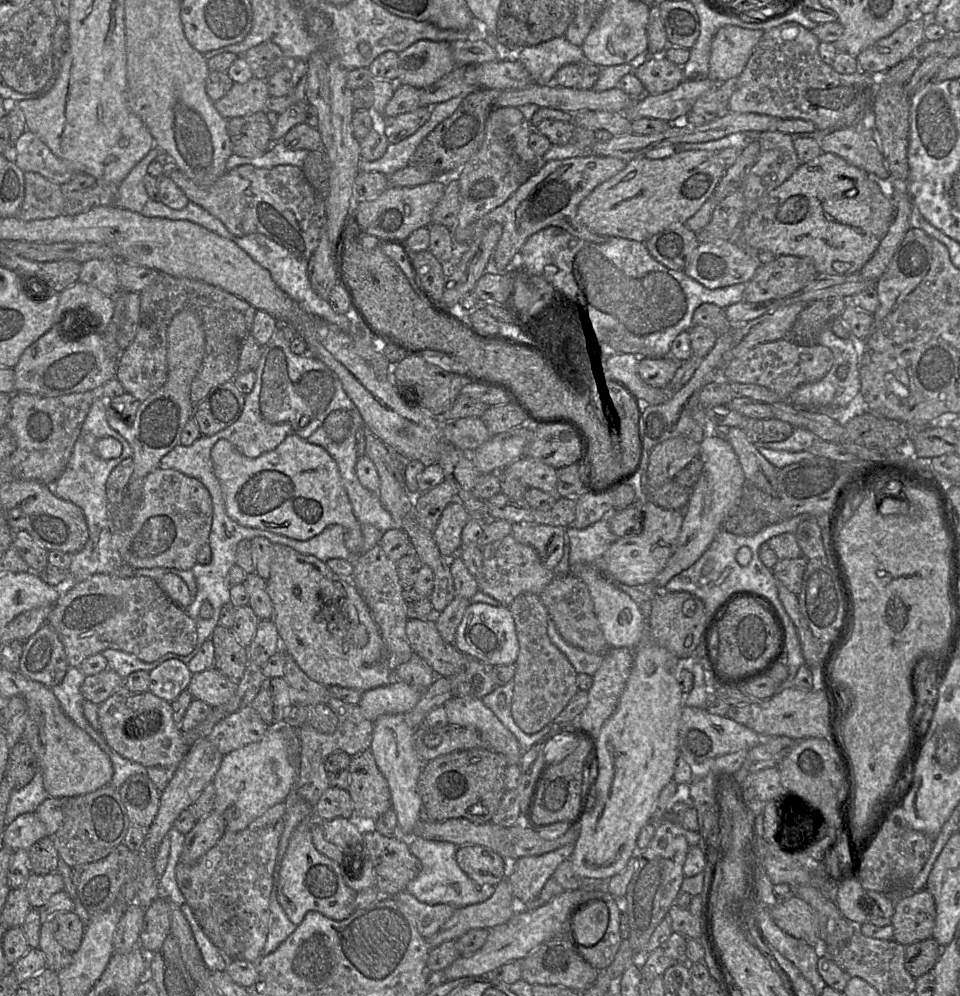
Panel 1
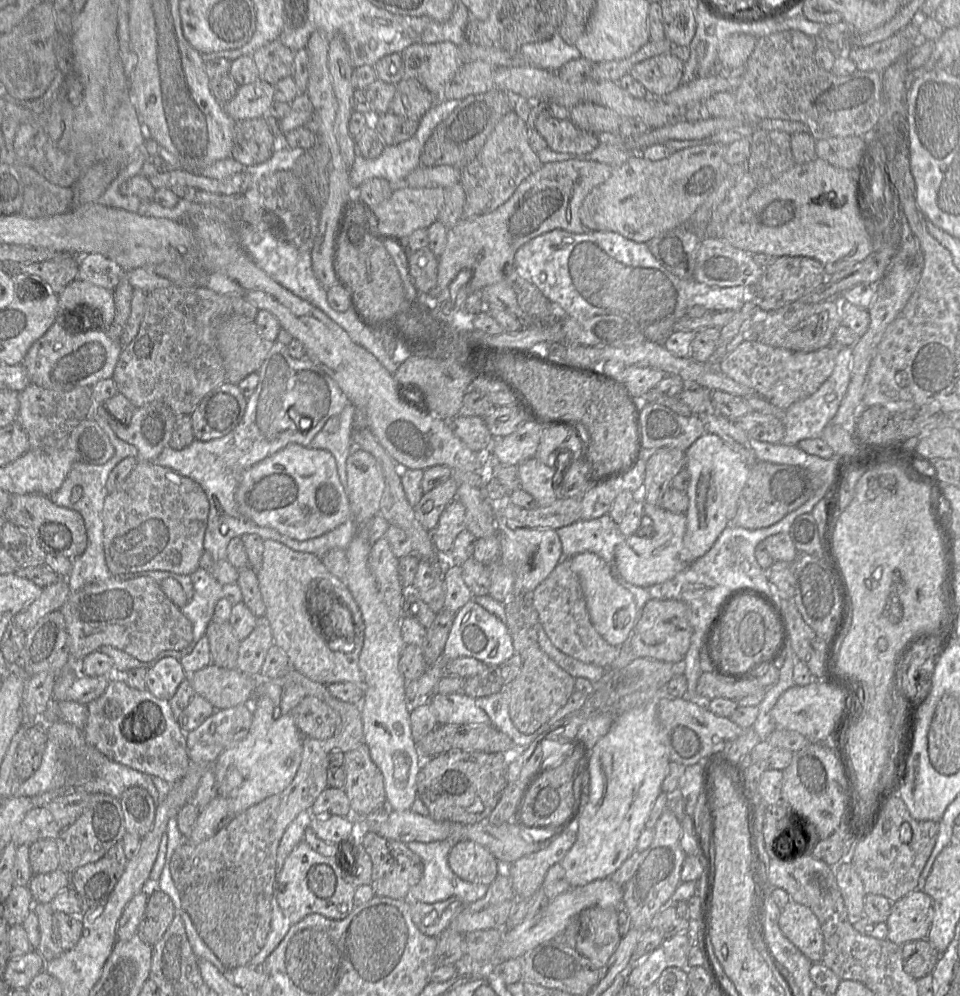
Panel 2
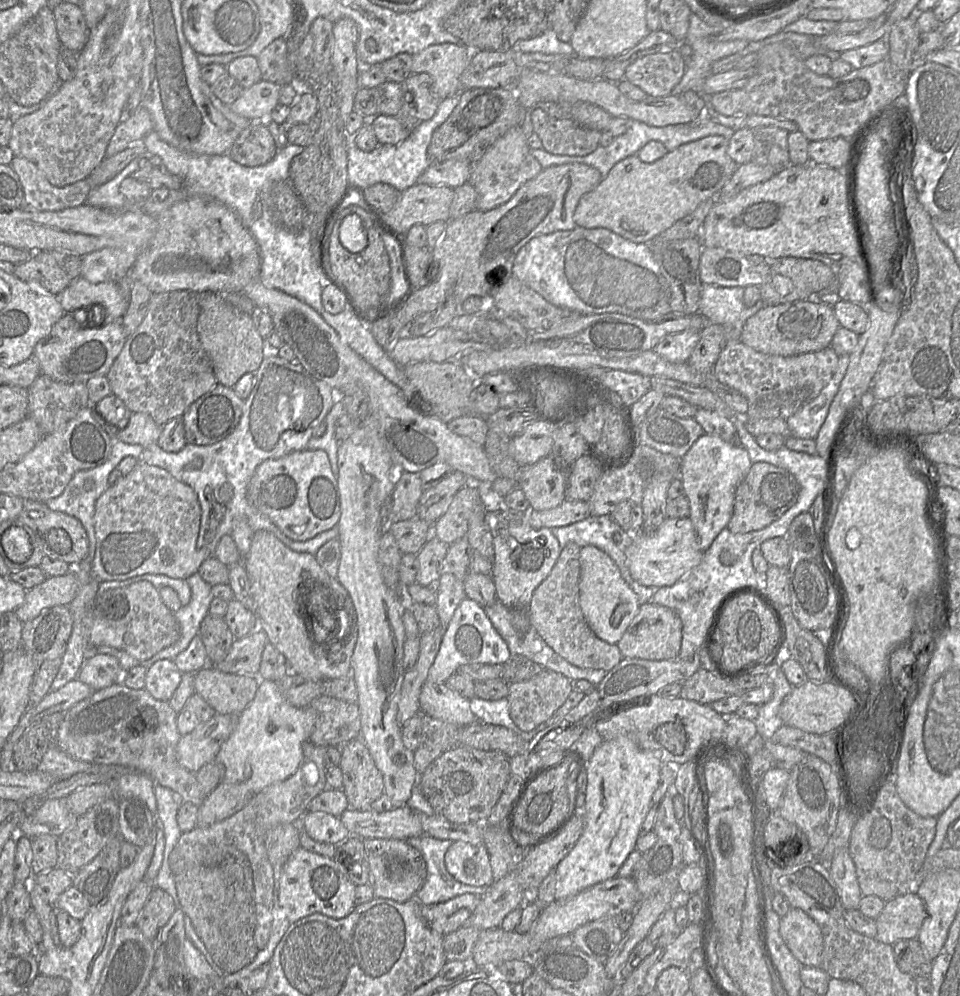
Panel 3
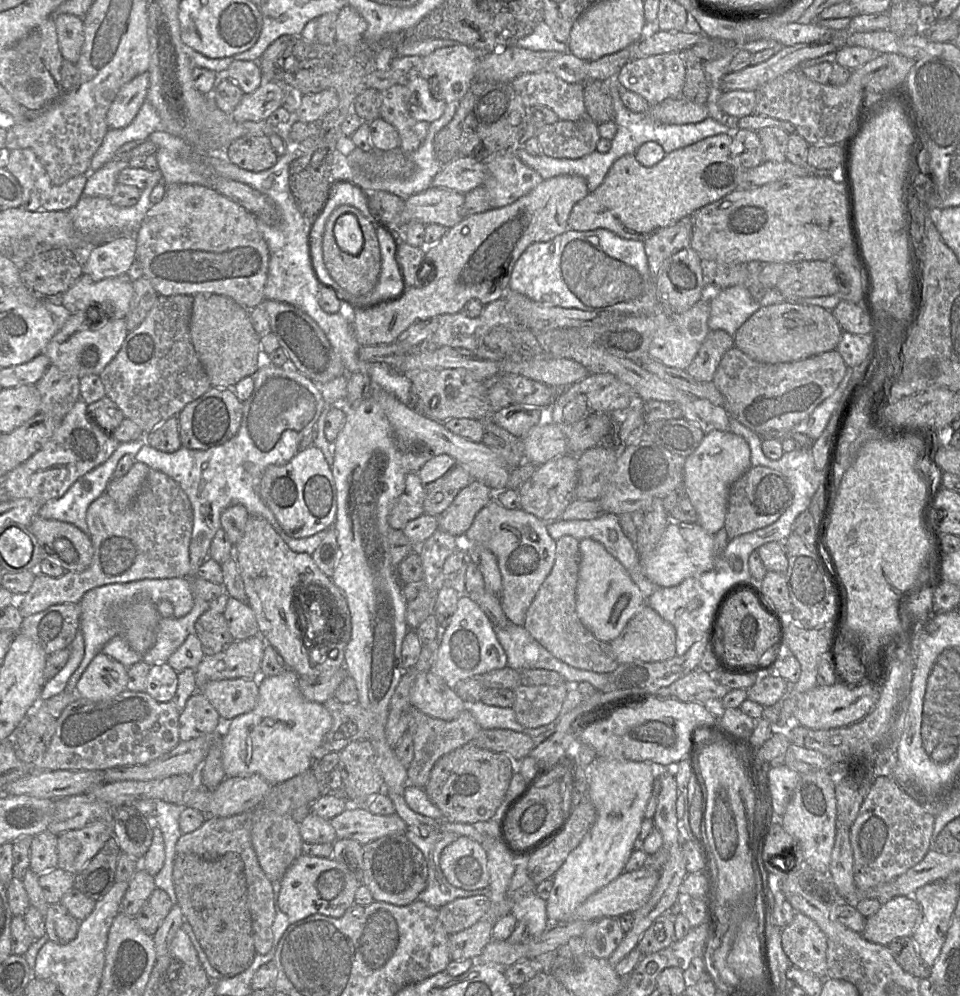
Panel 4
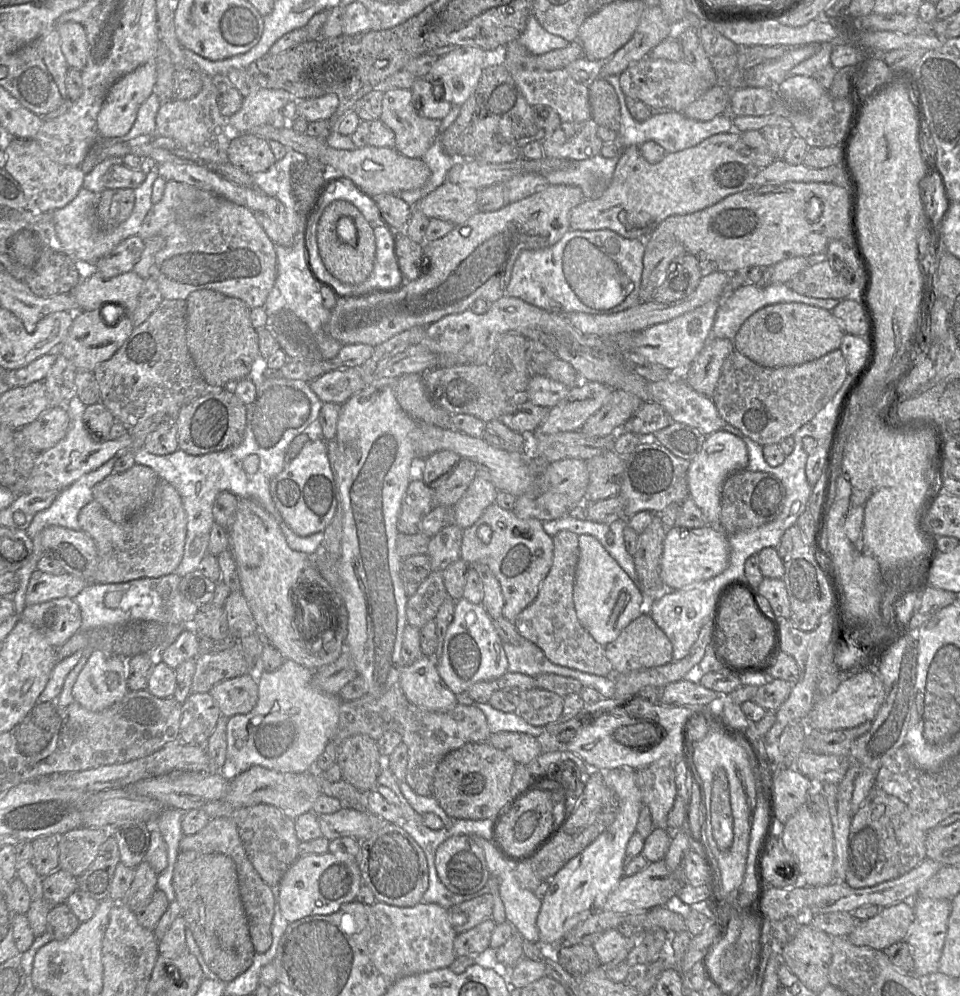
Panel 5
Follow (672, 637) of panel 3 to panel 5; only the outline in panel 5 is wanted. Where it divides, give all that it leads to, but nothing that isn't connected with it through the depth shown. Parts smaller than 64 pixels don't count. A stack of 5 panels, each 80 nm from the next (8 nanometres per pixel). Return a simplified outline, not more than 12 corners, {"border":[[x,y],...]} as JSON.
{"border":[[647,611],[605,647],[613,673],[663,666],[673,646]]}

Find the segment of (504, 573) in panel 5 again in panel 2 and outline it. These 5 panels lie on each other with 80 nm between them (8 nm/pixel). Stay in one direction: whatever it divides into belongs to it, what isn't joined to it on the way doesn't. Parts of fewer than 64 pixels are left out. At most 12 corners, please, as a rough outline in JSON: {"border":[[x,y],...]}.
{"border":[[497,520],[498,559],[532,593],[563,559],[556,530]]}

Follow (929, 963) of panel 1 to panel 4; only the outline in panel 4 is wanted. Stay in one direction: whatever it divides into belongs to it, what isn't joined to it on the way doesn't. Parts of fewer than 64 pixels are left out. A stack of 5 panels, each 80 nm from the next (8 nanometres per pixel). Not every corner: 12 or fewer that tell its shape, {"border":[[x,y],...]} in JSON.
{"border":[[911,937],[893,940],[888,950],[896,963],[918,979],[930,978]]}

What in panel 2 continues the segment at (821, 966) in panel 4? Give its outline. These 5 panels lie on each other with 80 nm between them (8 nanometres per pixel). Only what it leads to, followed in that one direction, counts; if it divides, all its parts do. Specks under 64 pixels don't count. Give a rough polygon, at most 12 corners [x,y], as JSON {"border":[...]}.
{"border":[[791,900],[779,927],[813,963],[823,933],[810,908]]}

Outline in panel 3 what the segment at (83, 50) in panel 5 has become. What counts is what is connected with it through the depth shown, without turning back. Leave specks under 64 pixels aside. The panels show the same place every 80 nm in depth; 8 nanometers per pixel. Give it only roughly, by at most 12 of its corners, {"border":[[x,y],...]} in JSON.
{"border":[[79,5],[54,9],[63,46],[79,53],[88,37]]}

